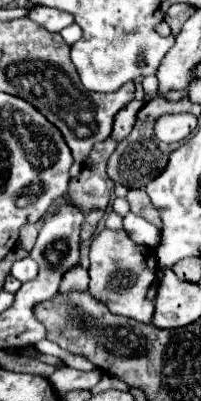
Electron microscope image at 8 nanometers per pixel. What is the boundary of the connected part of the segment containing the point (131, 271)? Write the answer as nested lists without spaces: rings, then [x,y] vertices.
[[[104,228],[90,242],[90,294],[108,306],[110,312],[138,320],[142,324],[150,324],[154,314],[154,304],[146,300],[146,292],[156,278],[158,258],[152,248],[138,246],[124,230],[108,230]]]

